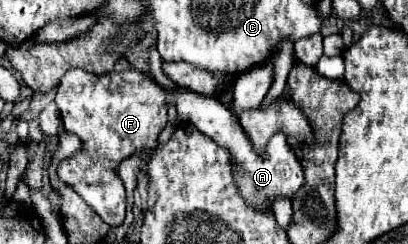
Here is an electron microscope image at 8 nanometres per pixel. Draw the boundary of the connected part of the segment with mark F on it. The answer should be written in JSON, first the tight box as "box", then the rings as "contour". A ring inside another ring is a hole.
{"box":[54,69,168,227],"contour":[[[70,69],[70,73],[66,73],[60,81],[54,101],[60,109],[64,129],[84,141],[84,149],[80,153],[58,165],[58,175],[62,175],[64,181],[88,201],[102,221],[106,221],[110,227],[122,225],[126,193],[114,169],[134,151],[156,149],[158,135],[168,125],[168,101],[164,89],[156,79],[140,69],[112,71],[106,75]]]}

